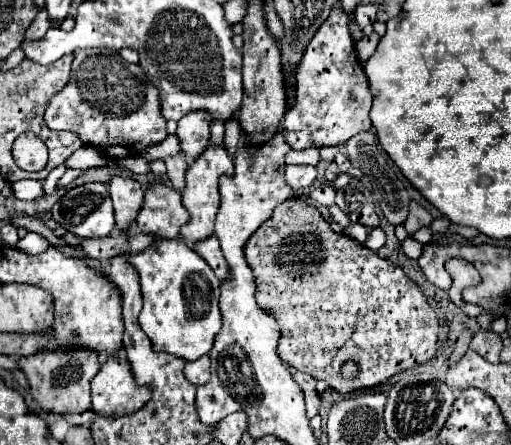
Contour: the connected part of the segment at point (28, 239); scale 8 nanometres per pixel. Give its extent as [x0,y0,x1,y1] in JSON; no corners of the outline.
[17,233,49,255]

